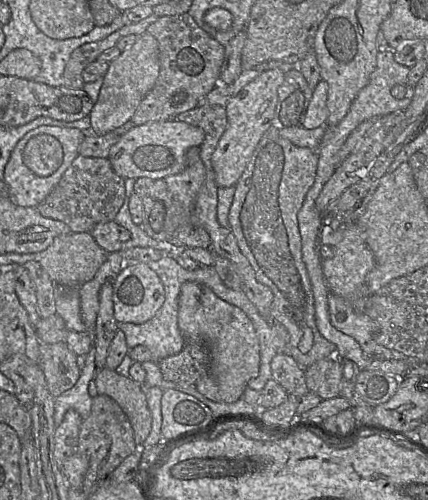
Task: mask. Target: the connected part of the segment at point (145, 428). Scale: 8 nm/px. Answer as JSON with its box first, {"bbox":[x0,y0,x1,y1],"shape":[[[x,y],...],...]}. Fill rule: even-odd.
{"bbox":[94,366,152,447],"shape":[[[105,366],[97,371],[94,381],[98,395],[112,398],[127,415],[133,429],[135,443],[141,447],[152,426],[152,416],[147,405],[144,385]]]}

